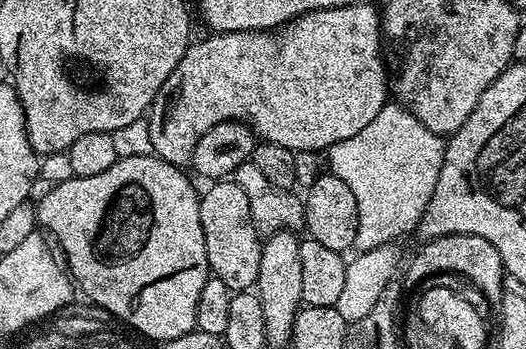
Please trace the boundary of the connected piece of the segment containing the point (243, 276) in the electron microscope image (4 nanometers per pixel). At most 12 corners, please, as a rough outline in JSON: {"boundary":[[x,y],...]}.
{"boundary":[[232,179],[199,198],[211,274],[257,283],[263,240]]}

